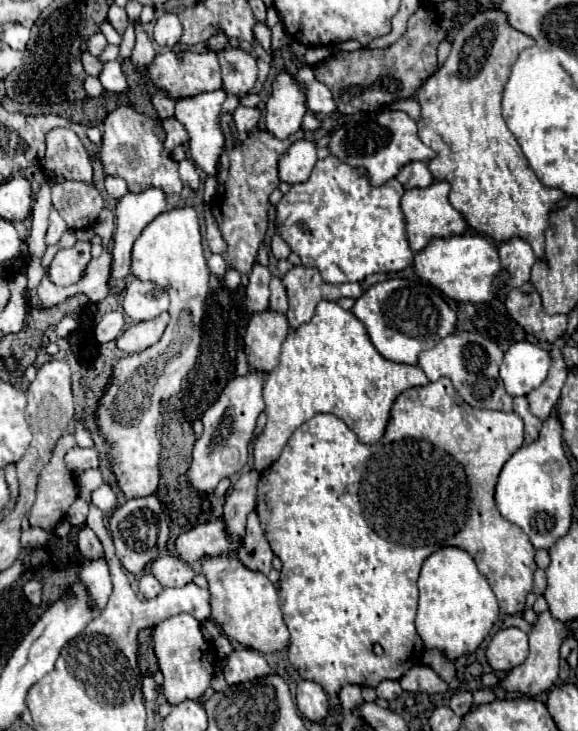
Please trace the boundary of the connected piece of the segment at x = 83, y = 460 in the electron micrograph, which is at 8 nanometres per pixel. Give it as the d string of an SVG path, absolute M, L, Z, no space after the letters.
M72 448L66 452L64 462L68 468L78 468L78 470L86 470L86 468L96 468L98 466L98 452L96 448Z

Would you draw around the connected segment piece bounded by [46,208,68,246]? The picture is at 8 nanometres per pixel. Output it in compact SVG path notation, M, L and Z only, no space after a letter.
M52 208L50 210L50 224L48 224L48 234L46 234L46 244L48 246L54 246L54 244L58 244L58 240L60 240L60 236L64 234L68 230L68 226L64 224L64 220L62 220L62 216Z

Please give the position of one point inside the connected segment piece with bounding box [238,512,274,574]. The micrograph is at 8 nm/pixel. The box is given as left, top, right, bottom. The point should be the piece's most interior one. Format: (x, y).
(257, 555)

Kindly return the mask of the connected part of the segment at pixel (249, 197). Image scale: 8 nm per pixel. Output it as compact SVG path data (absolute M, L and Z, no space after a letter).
M258 130L246 136L240 142L226 146L220 156L218 166L218 190L212 198L212 212L220 226L220 232L228 244L228 250L222 254L228 266L234 266L242 274L250 274L258 258L258 248L264 242L268 228L268 196L278 188L278 158L288 150L290 144L304 138L304 132L298 130L286 140L278 140L268 130Z

